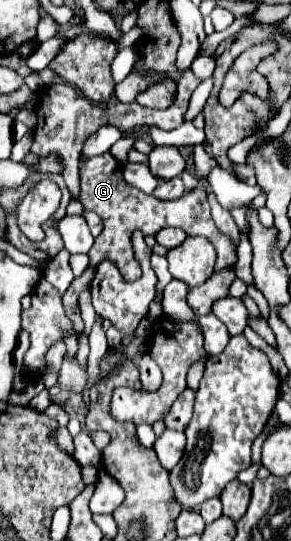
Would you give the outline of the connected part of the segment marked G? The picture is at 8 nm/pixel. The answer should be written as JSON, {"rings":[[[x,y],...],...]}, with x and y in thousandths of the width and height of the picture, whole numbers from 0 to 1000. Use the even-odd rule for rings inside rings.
{"rings":[[[361,283],[340,294],[306,294],[278,305],[278,368],[271,372],[299,390],[320,390],[354,405],[354,431],[326,442],[326,449],[306,464],[313,494],[333,494],[354,479],[395,482],[402,494],[416,494],[416,505],[430,505],[430,512],[478,516],[488,501],[478,497],[478,486],[464,482],[454,460],[457,427],[478,423],[478,427],[519,434],[519,431],[553,427],[560,420],[622,420],[649,438],[704,438],[711,445],[725,445],[746,464],[739,501],[801,494],[801,486],[814,482],[808,457],[787,445],[787,438],[753,431],[753,423],[739,420],[725,394],[718,394],[711,357],[698,346],[677,346],[656,357],[636,357],[608,372],[553,372],[526,360],[498,360],[498,357],[471,353],[464,346],[443,346],[423,331],[416,312],[423,312],[416,301],[381,283]]]}

